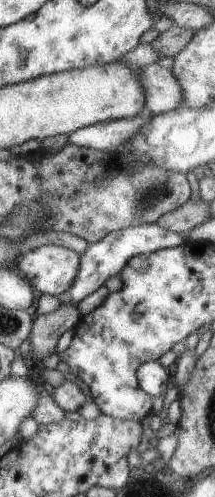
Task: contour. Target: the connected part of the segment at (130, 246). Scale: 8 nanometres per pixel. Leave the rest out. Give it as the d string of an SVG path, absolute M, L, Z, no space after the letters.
M143 223L132 227L125 227L106 234L100 241L90 243L90 245L79 251L79 266L77 274L71 283L71 286L62 292L58 298L58 304L75 303L97 290L103 282L111 276L115 276L117 272L125 266L125 263L134 256L140 254L151 254L156 250L166 249L169 247L179 246L186 238L179 236L171 228L153 223Z

